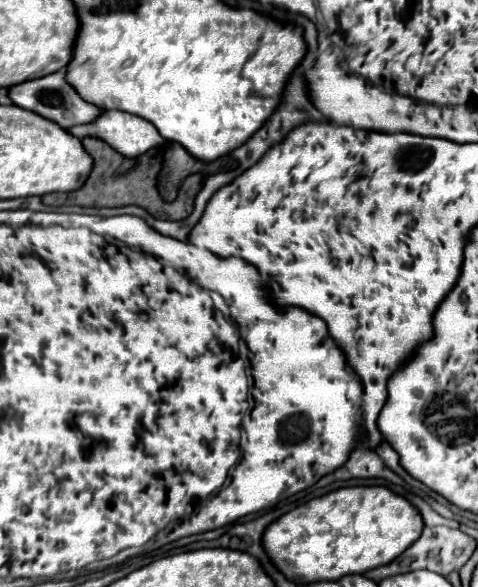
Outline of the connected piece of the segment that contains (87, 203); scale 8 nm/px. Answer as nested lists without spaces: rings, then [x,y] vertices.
[[[84,137],[82,139],[86,151],[94,159],[94,169],[82,189],[72,193],[72,205],[82,205],[82,207],[122,207],[122,205],[138,205],[146,209],[152,217],[156,219],[170,219],[170,221],[184,221],[192,209],[194,209],[194,199],[200,193],[202,187],[202,175],[190,175],[180,191],[178,197],[172,203],[162,201],[158,189],[156,189],[156,177],[160,171],[160,153],[148,151],[140,157],[124,157],[116,153],[108,143],[102,143],[98,137]]]

